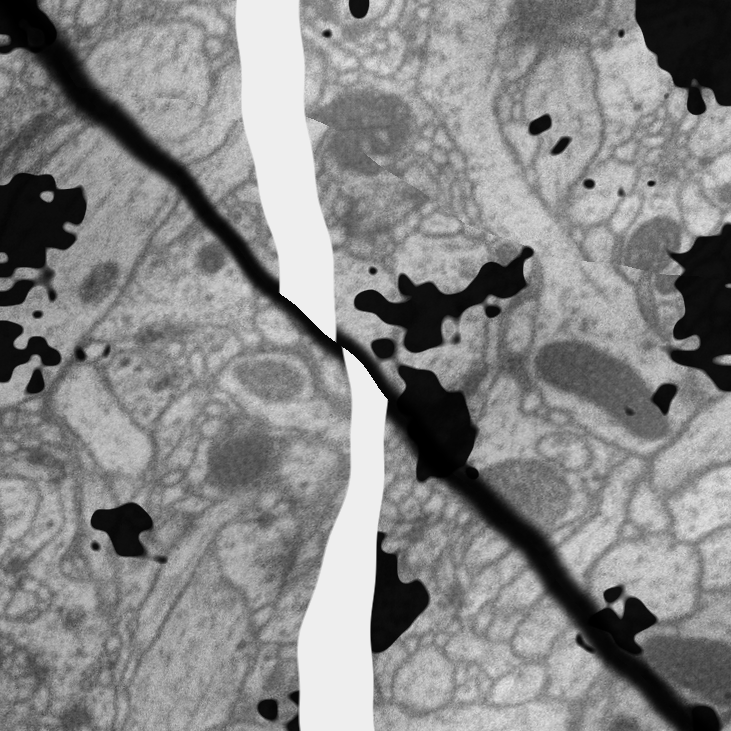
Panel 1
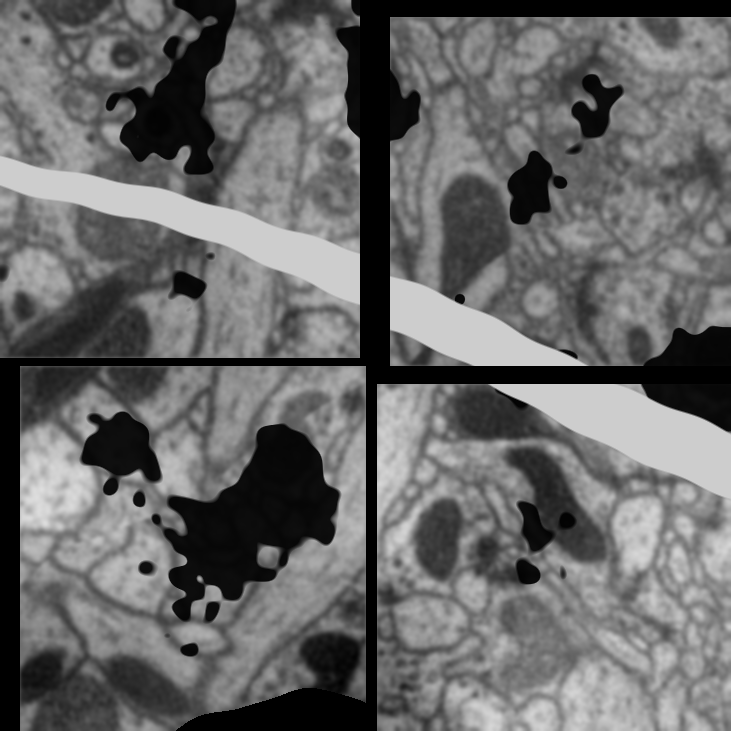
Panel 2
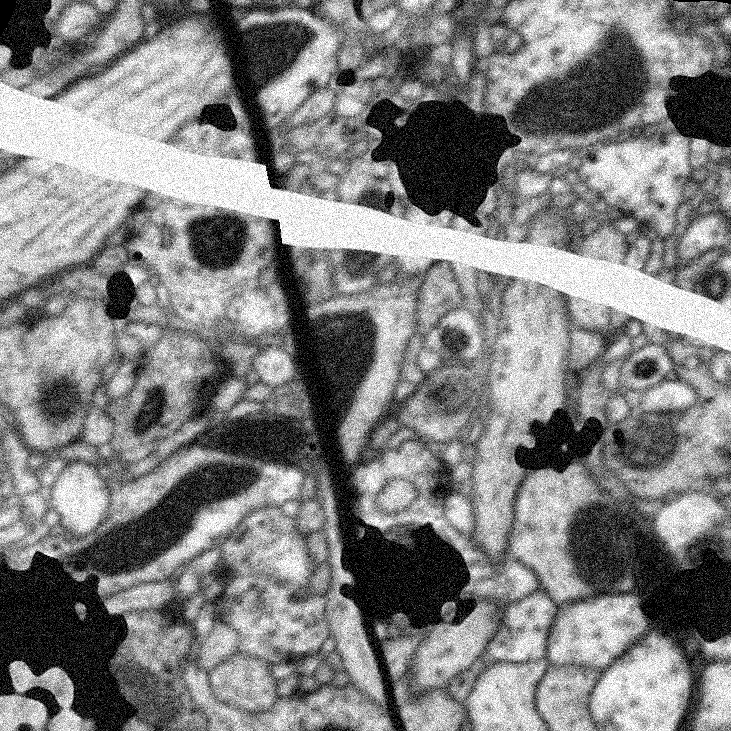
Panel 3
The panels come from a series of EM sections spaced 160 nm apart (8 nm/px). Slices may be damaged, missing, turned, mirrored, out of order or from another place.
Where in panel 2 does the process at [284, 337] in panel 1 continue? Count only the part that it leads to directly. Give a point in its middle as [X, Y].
[543, 298]

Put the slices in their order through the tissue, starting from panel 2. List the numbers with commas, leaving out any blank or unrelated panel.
2, 3, 1

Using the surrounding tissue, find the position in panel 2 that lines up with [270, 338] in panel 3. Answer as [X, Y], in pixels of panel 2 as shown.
[565, 263]

